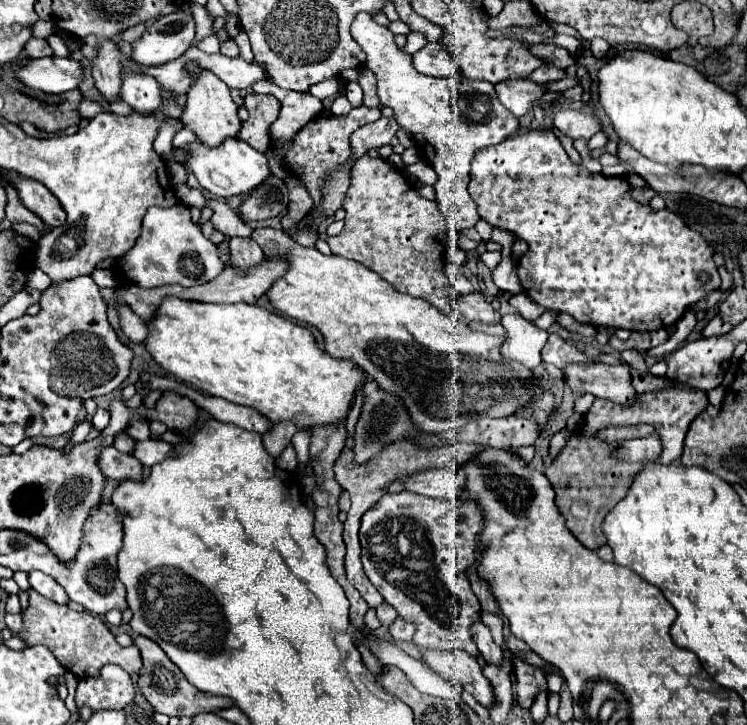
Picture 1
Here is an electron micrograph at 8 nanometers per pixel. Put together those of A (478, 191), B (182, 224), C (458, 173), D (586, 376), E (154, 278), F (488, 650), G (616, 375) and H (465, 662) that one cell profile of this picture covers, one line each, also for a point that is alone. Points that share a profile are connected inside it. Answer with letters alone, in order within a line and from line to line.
A
B E
C
D G
F
H

